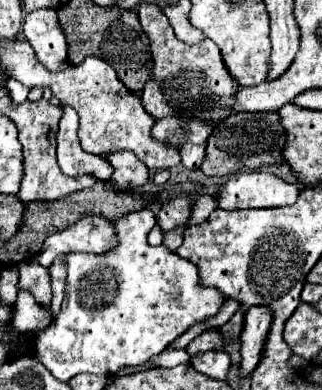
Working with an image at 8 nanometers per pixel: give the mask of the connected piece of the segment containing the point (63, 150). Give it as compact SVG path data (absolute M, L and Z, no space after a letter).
M52 97L49 102L55 106L64 106L64 116L60 120L60 130L58 130L58 164L64 174L68 176L82 176L82 174L94 174L96 178L112 178L114 168L108 164L108 160L86 154L80 148L76 130L78 130L78 114L68 108L60 100Z

